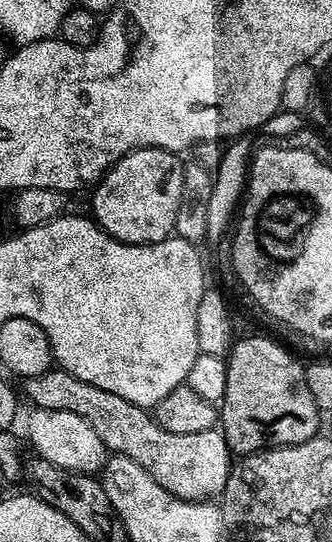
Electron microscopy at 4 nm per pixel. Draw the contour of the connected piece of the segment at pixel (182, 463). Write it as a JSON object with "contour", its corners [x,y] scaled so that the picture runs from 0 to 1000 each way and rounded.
{"contour":[[[178,675],[120,694],[75,699],[69,712],[81,731],[102,742],[96,745],[117,755],[217,758],[253,766],[277,790],[289,790],[289,804],[301,804],[322,832],[410,849],[410,856],[443,867],[470,893],[533,919],[645,923],[687,893],[699,832],[666,792],[506,797],[482,790],[449,755],[373,738],[373,731],[349,731],[349,723],[289,716],[283,708]]]}

